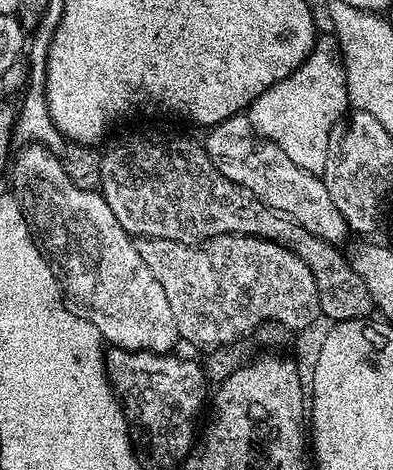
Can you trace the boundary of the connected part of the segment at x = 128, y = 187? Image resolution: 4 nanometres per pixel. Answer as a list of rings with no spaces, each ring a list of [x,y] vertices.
[[[143,130],[140,134],[127,134],[124,138],[119,138],[112,144],[108,150],[102,151],[103,159],[101,160],[101,180],[97,184],[101,191],[103,199],[109,204],[109,208],[113,212],[113,216],[117,216],[117,224],[121,224],[121,228],[125,228],[125,232],[140,238],[160,238],[161,240],[173,240],[180,242],[186,246],[197,246],[201,242],[206,242],[209,238],[217,236],[225,236],[226,234],[248,234],[254,238],[267,238],[271,242],[281,244],[285,248],[289,248],[297,256],[301,256],[301,260],[305,260],[305,264],[309,264],[309,272],[313,272],[313,280],[317,280],[317,300],[319,301],[319,312],[324,319],[328,318],[328,323],[334,324],[344,322],[345,320],[353,320],[354,318],[367,318],[367,306],[369,310],[369,295],[367,293],[367,285],[365,280],[361,280],[361,276],[357,276],[357,272],[351,266],[348,255],[342,254],[338,245],[321,240],[317,236],[313,236],[313,232],[309,232],[297,220],[290,218],[285,212],[277,212],[277,208],[269,208],[269,204],[265,204],[261,200],[257,200],[257,196],[253,196],[253,192],[249,192],[249,188],[241,188],[241,184],[233,184],[233,180],[229,180],[225,176],[221,176],[221,172],[217,172],[217,168],[209,160],[206,149],[202,145],[199,146],[191,138],[186,138],[183,134],[166,134],[163,130]]]

